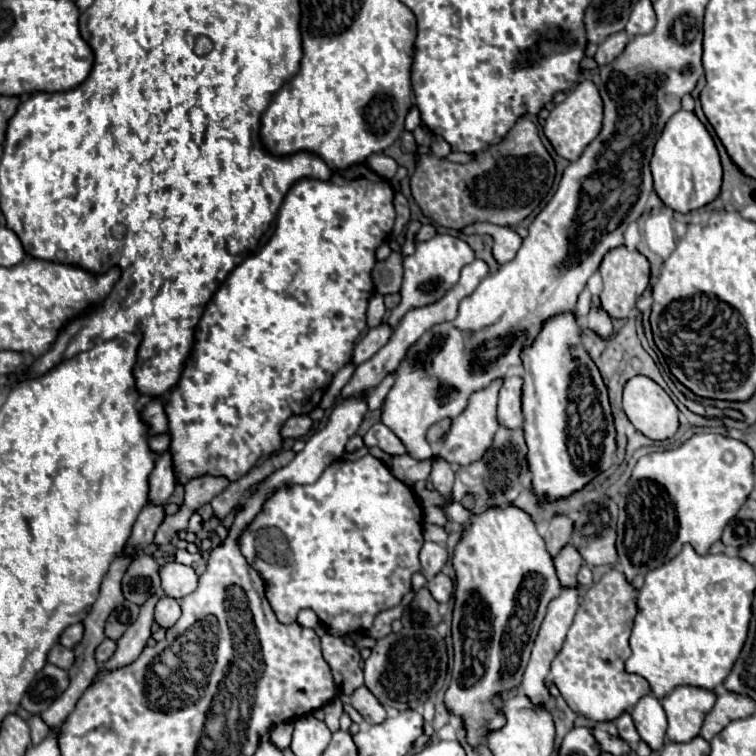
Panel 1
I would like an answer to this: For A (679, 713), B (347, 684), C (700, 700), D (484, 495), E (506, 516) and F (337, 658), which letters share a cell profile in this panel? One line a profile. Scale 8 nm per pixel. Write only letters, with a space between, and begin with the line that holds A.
A C
B F
D
E

